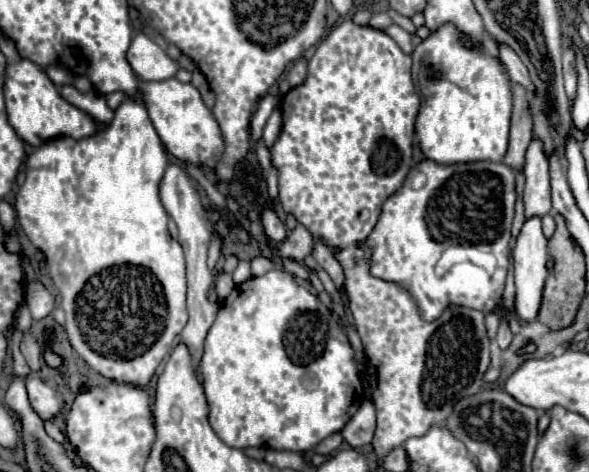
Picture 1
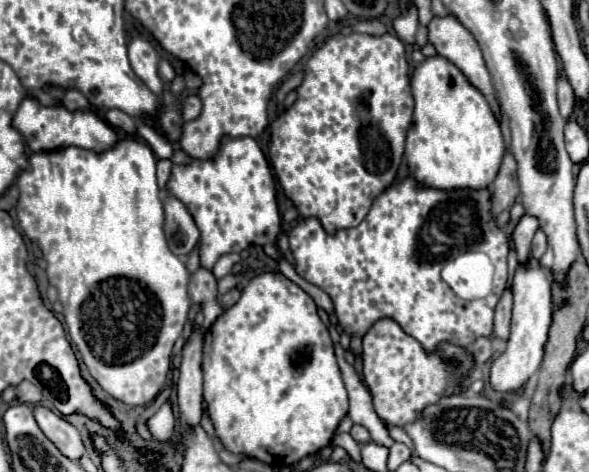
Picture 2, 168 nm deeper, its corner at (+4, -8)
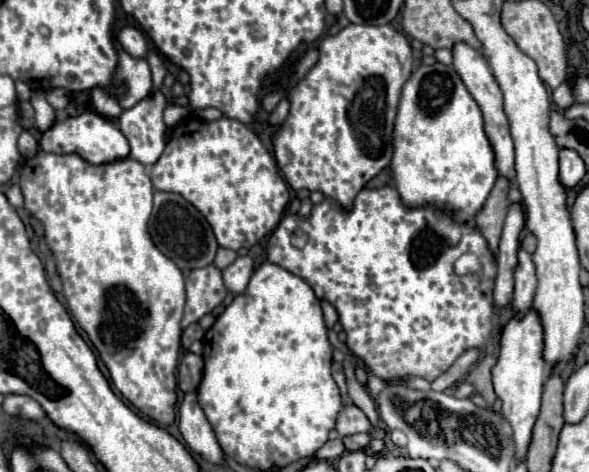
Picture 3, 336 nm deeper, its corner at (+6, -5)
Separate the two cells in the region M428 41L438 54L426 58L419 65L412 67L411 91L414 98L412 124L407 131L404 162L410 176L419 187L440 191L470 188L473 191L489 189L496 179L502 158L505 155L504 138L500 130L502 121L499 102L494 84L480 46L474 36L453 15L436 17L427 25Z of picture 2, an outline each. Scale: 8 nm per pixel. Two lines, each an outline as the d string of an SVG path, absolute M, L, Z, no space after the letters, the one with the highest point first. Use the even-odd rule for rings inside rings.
M447 15L447 17L436 17L430 21L427 25L428 29L428 41L434 46L438 54L446 59L449 59L451 63L454 63L462 74L466 76L466 79L469 80L469 83L476 87L478 91L481 91L482 95L485 96L486 101L490 104L494 116L500 122L502 121L501 111L499 107L499 102L496 96L494 84L491 78L491 75L488 71L488 68L485 65L484 57L480 46L474 39L474 36L462 23L456 20L453 15Z
M440 54L428 57L419 65L412 67L411 91L414 98L414 112L412 124L407 131L403 155L410 176L416 180L419 187L440 191L463 188L470 188L473 191L489 189L499 173L505 155L505 142L500 122L494 116L485 96L469 83L454 63Z

